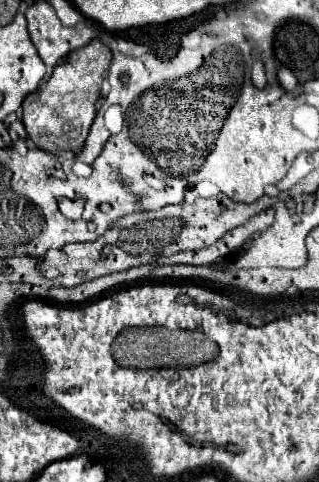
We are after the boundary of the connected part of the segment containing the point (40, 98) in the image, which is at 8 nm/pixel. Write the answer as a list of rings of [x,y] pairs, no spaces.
[[[93,39],[87,47],[71,51],[63,63],[53,69],[51,79],[23,101],[21,121],[29,139],[49,153],[79,153],[89,127],[95,119],[95,103],[99,99],[101,81],[109,69],[111,51],[99,39]]]

